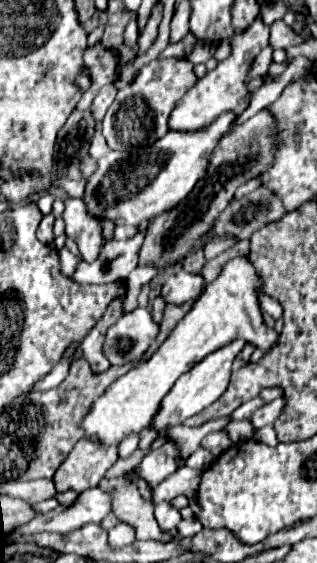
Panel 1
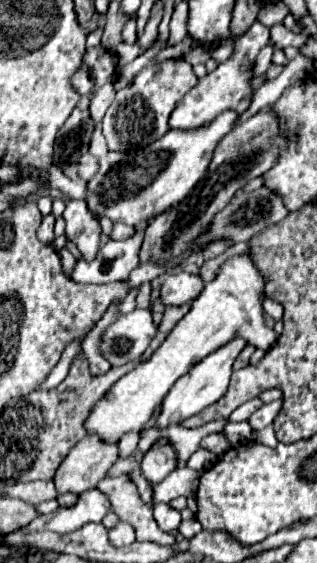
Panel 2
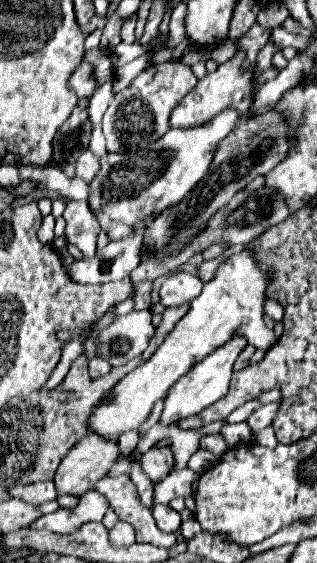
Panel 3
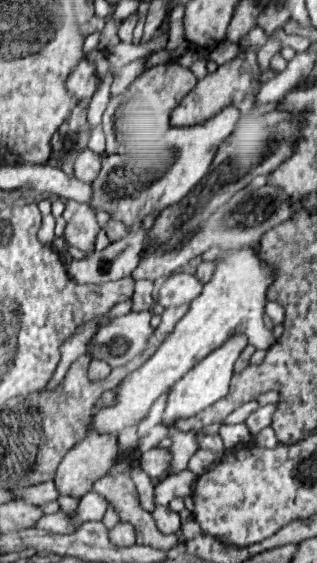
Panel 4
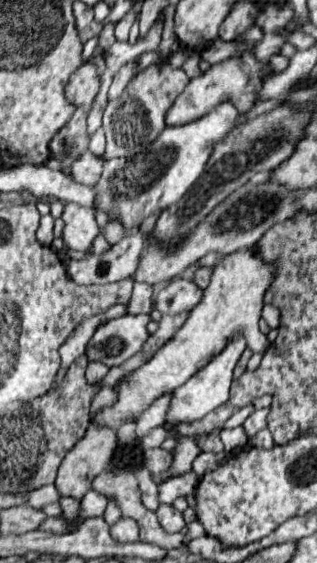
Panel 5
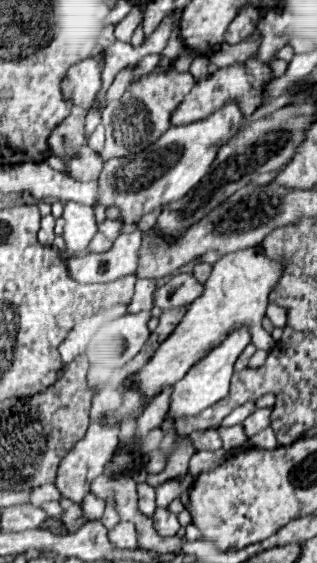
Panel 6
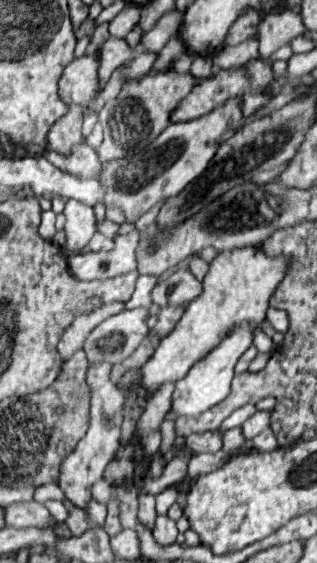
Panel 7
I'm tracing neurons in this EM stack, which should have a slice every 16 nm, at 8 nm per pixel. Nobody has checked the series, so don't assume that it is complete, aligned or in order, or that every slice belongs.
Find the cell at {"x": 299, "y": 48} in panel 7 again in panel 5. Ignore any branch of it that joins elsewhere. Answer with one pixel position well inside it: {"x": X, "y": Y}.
{"x": 302, "y": 41}

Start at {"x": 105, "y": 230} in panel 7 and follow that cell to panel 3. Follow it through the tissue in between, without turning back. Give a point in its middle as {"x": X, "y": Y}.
{"x": 117, "y": 230}

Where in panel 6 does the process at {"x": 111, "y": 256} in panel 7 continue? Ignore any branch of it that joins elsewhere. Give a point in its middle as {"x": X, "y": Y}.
{"x": 122, "y": 261}

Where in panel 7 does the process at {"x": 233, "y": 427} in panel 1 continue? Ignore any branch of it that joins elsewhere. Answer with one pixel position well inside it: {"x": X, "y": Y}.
{"x": 233, "y": 438}

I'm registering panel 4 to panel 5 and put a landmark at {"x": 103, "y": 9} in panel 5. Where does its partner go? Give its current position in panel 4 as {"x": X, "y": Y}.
{"x": 104, "y": 8}

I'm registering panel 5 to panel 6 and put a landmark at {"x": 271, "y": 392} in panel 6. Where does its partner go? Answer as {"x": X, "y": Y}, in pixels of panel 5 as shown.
{"x": 267, "y": 394}

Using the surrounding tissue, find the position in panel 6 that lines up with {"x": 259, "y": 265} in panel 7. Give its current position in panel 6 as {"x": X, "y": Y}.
{"x": 260, "y": 264}

